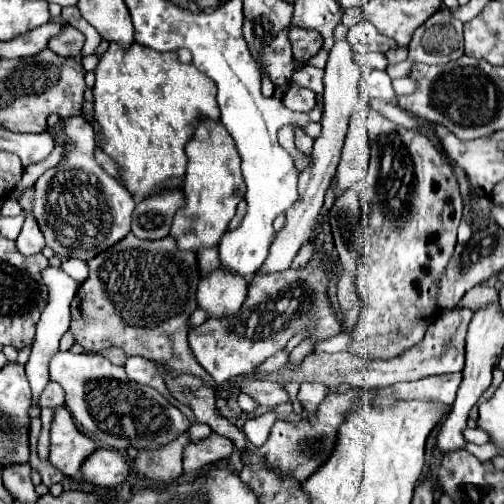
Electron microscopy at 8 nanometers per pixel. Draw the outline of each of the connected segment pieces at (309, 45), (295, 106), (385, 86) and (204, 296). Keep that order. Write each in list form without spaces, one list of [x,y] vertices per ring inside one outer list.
[[[291,26],[289,40],[293,46],[293,58],[299,62],[307,62],[323,46],[323,38],[317,30],[305,30],[299,26]]]
[[[289,86],[287,94],[283,96],[283,104],[289,110],[299,110],[299,112],[309,112],[315,106],[315,92],[301,88],[301,86]]]
[[[371,70],[367,74],[367,90],[369,94],[373,96],[379,96],[383,98],[385,102],[391,102],[395,98],[393,94],[393,88],[391,88],[391,78],[387,76],[387,72],[379,72],[379,70]]]
[[[217,268],[199,282],[197,302],[211,318],[221,318],[237,312],[245,294],[247,280],[243,276],[233,276],[233,272],[225,272],[225,268]]]

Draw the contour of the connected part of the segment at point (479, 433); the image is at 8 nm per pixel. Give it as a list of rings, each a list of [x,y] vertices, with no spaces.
[[[465,428],[463,436],[465,436],[465,440],[467,440],[467,442],[473,442],[473,444],[485,444],[485,442],[489,442],[487,432],[483,432],[483,430],[479,430],[479,428],[475,428],[475,430]]]

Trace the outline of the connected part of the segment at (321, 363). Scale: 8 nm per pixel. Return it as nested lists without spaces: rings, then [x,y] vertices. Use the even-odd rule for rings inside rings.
[[[451,310],[441,314],[431,326],[429,332],[425,332],[421,344],[415,344],[409,348],[409,352],[403,352],[401,356],[393,360],[359,360],[357,356],[349,356],[349,352],[339,352],[339,354],[323,354],[323,352],[311,352],[303,358],[303,362],[293,368],[291,364],[285,364],[279,372],[273,374],[251,374],[255,380],[273,380],[279,384],[289,384],[289,382],[319,382],[329,388],[337,388],[339,384],[349,384],[353,388],[381,388],[381,386],[391,386],[395,382],[403,380],[419,380],[429,374],[449,374],[449,372],[461,372],[463,362],[465,362],[465,334],[467,326],[473,317],[471,310]]]

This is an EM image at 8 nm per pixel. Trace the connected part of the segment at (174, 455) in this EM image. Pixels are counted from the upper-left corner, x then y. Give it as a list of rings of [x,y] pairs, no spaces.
[[[183,432],[173,440],[173,444],[165,444],[165,448],[155,448],[153,452],[145,450],[139,452],[135,460],[135,470],[139,476],[171,482],[177,480],[183,472],[181,468],[181,454],[185,444],[189,444],[189,434]]]

